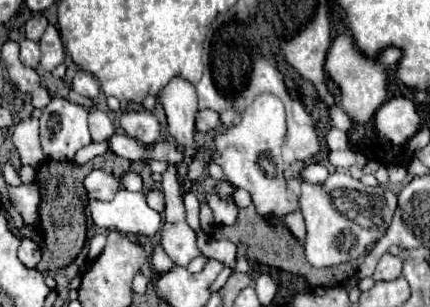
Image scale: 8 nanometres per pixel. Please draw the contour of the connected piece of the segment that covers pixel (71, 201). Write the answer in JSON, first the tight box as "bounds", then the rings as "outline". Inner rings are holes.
{"bounds":[37,156,105,272],"outline":[[[105,156],[95,158],[87,164],[71,164],[71,162],[45,162],[37,172],[37,182],[41,186],[41,206],[39,206],[39,228],[45,238],[43,260],[37,264],[39,272],[59,270],[69,266],[85,244],[85,206],[87,192],[83,186],[85,176],[94,169],[101,169],[98,164],[105,164]]]}

